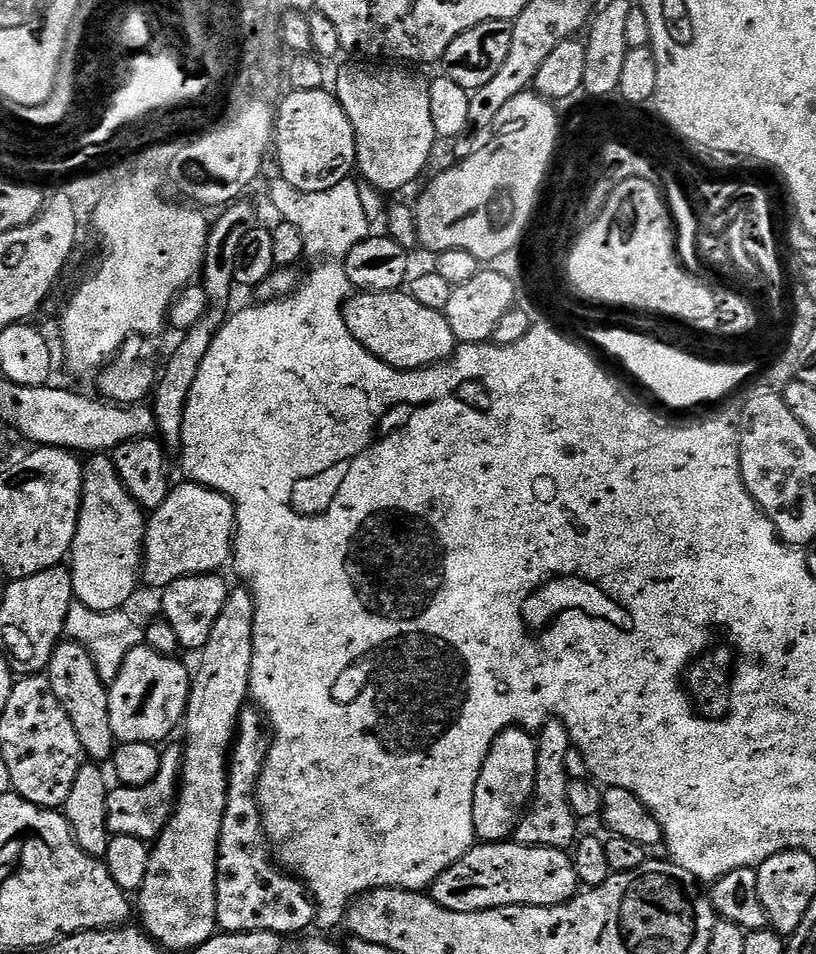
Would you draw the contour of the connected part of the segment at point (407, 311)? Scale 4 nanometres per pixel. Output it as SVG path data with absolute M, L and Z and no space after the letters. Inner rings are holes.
M404 290L394 292L361 292L348 297L344 302L346 330L374 358L386 362L386 366L403 372L428 368L451 358L458 347L454 330L443 312L429 310L414 302Z

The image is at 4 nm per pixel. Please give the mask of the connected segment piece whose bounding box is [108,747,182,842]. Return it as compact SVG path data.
M165 747L160 757L160 769L154 782L146 782L146 786L134 786L133 788L116 786L109 791L108 830L112 836L129 836L145 842L154 842L160 837L176 806L181 763L181 749Z

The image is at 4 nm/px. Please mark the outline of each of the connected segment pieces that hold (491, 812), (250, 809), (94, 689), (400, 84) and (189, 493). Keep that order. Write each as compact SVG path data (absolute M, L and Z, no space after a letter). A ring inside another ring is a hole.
M508 728L490 746L490 754L486 754L486 762L482 762L482 770L478 774L478 782L474 786L474 830L480 842L504 842L510 834L515 833L518 818L526 811L526 802L531 801L536 774L536 754L534 740L523 728Z
M245 707L240 714L238 735L230 753L226 818L222 822L220 857L216 867L216 922L219 931L224 934L275 932L277 936L287 938L291 932L300 932L308 927L311 929L316 922L316 902L308 891L308 885L303 880L297 880L295 876L281 871L277 861L270 855L270 848L266 843L264 819L260 816L260 803L256 800L256 787L260 781L260 772L264 768L264 760L268 757L269 743L270 732L263 715L255 707Z
M75 642L57 644L48 663L46 675L54 690L54 698L62 702L62 710L66 710L70 722L74 722L74 734L78 734L78 742L85 757L96 762L111 761L112 754L118 747L118 741L114 730L110 730L108 688L102 682L98 670L94 670L94 662L88 651Z
M348 63L352 64L336 76L334 95L354 126L356 168L378 191L396 192L419 178L432 156L432 147L438 144L430 118L429 81L400 66Z
M183 482L171 489L166 498L166 502L162 502L162 506L151 509L150 515L147 517L144 525L144 567L142 569L142 580L145 585L149 584L152 588L163 590L168 585L173 584L176 580L181 580L187 576L206 576L209 574L216 574L221 571L220 567L223 564L227 565L232 558L232 537L236 535L236 511L234 506L223 496L221 492L215 492L209 488L203 488L201 484L193 484L191 482Z

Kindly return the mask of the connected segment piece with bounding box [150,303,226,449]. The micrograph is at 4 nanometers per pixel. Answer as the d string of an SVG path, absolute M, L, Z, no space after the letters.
M213 303L204 317L193 328L183 333L184 341L176 348L176 353L168 360L168 365L163 365L162 375L154 389L150 400L150 407L156 419L156 431L159 439L169 449L179 449L184 434L184 411L190 398L190 390L194 386L194 378L198 378L198 370L202 366L202 358L206 358L206 350L210 350L212 339L220 330L220 325L226 319L226 311L220 304Z

